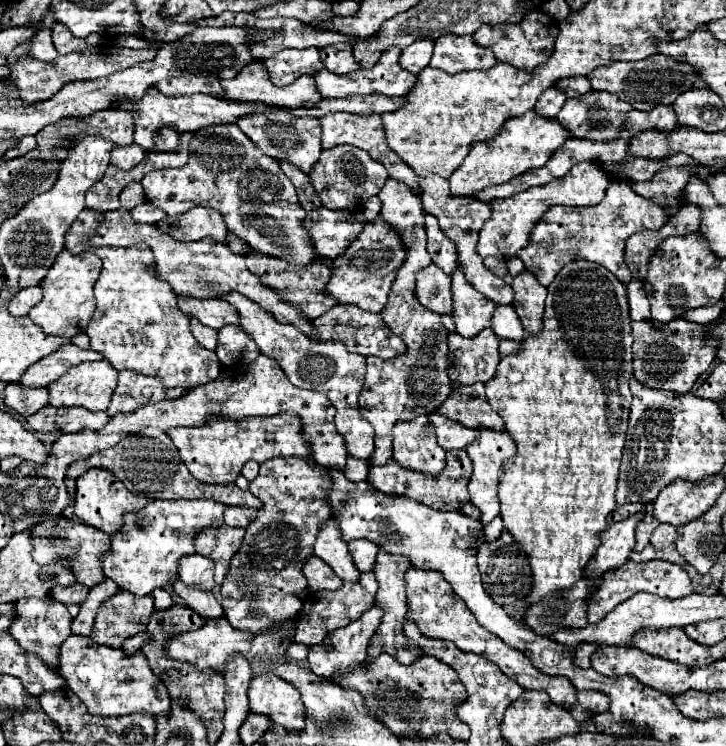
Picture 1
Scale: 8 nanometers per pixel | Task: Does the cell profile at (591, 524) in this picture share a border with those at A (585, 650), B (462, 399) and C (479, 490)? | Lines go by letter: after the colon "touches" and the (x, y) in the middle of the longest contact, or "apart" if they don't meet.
A: apart
B: touches (492, 408)
C: touches (504, 468)

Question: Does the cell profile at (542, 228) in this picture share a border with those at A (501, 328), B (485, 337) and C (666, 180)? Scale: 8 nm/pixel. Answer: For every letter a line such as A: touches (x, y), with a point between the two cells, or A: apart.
A: apart
B: apart
C: touches (650, 198)

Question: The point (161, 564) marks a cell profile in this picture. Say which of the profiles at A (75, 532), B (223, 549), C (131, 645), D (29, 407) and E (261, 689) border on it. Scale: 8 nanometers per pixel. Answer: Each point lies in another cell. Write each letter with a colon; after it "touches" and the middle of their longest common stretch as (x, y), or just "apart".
A: touches (100, 557)
B: touches (202, 530)
C: apart
D: apart
E: apart

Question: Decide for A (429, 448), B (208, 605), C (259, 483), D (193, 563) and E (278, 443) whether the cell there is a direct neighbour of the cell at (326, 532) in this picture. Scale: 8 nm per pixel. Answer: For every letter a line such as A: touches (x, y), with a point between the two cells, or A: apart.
A: apart
B: apart
C: touches (318, 534)
D: apart
E: apart

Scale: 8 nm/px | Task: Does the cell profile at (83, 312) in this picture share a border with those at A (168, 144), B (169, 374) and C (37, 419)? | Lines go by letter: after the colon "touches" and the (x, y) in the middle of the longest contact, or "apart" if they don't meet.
A: apart
B: touches (93, 286)
C: apart

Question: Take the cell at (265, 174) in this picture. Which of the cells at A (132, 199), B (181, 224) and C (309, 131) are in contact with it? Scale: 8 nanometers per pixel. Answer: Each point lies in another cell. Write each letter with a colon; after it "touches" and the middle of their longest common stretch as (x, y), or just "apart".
A: touches (143, 191)
B: touches (203, 206)
C: touches (254, 144)

